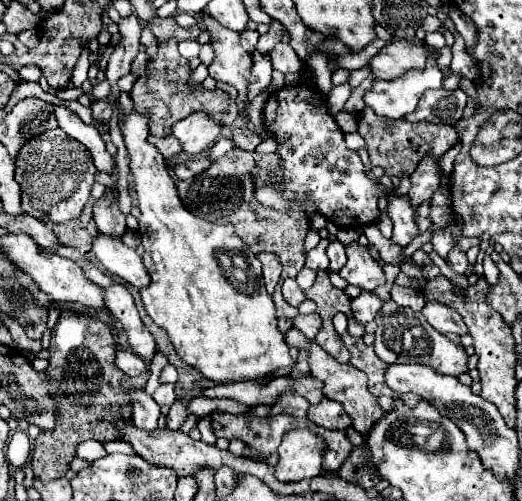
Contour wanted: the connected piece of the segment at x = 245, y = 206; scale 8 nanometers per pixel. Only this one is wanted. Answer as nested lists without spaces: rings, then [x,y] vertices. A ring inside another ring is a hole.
[[[230,150],[226,156],[212,162],[204,172],[198,176],[178,182],[178,196],[182,204],[196,216],[214,222],[214,224],[232,224],[236,234],[244,240],[244,244],[254,252],[274,252],[280,256],[284,266],[280,284],[286,278],[296,278],[298,272],[304,268],[304,236],[310,230],[308,216],[298,208],[296,194],[290,190],[282,190],[282,196],[292,202],[292,212],[280,214],[274,210],[264,210],[264,206],[254,196],[254,182],[250,178],[250,170],[254,166],[262,166],[268,170],[276,170],[280,166],[280,158],[276,154],[256,154],[246,150]]]

